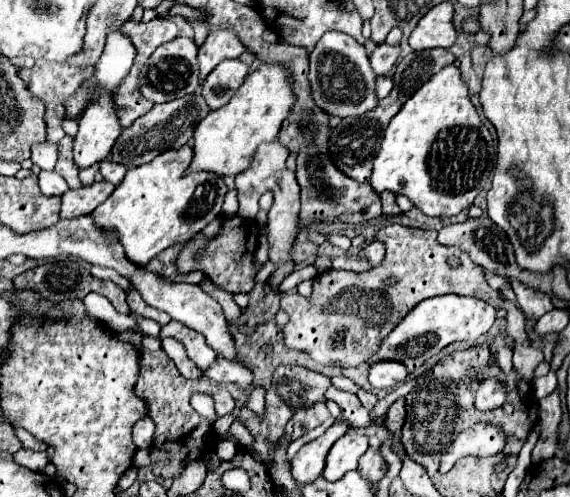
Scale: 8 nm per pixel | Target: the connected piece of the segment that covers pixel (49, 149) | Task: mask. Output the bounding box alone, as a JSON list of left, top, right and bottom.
[32,142,58,170]

